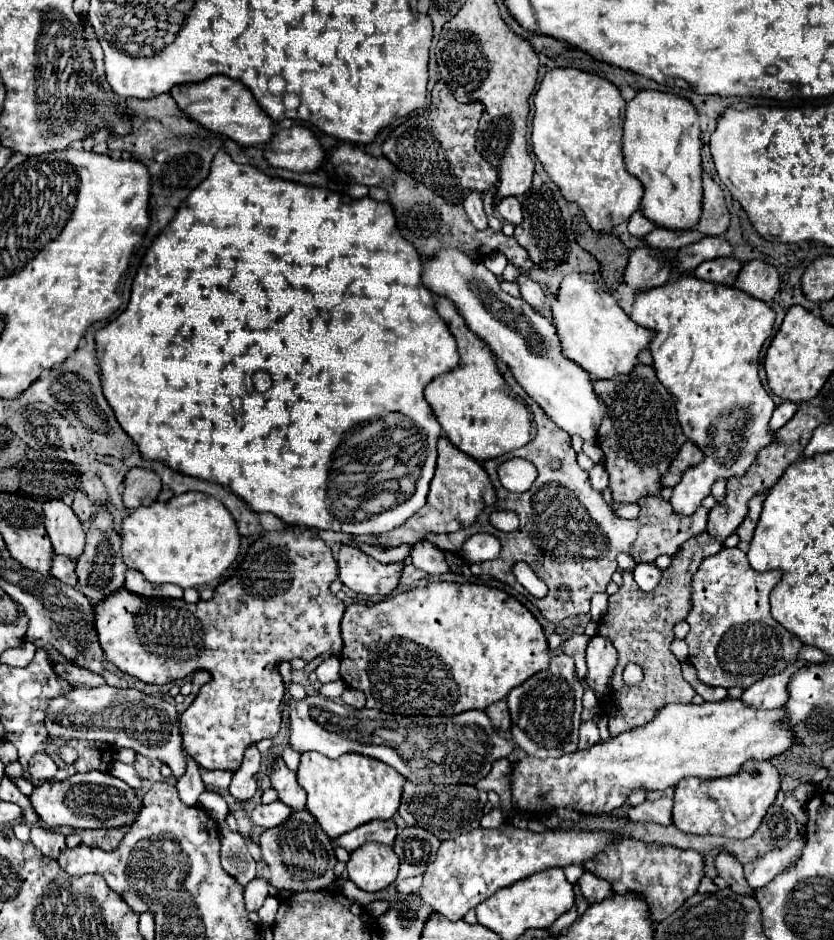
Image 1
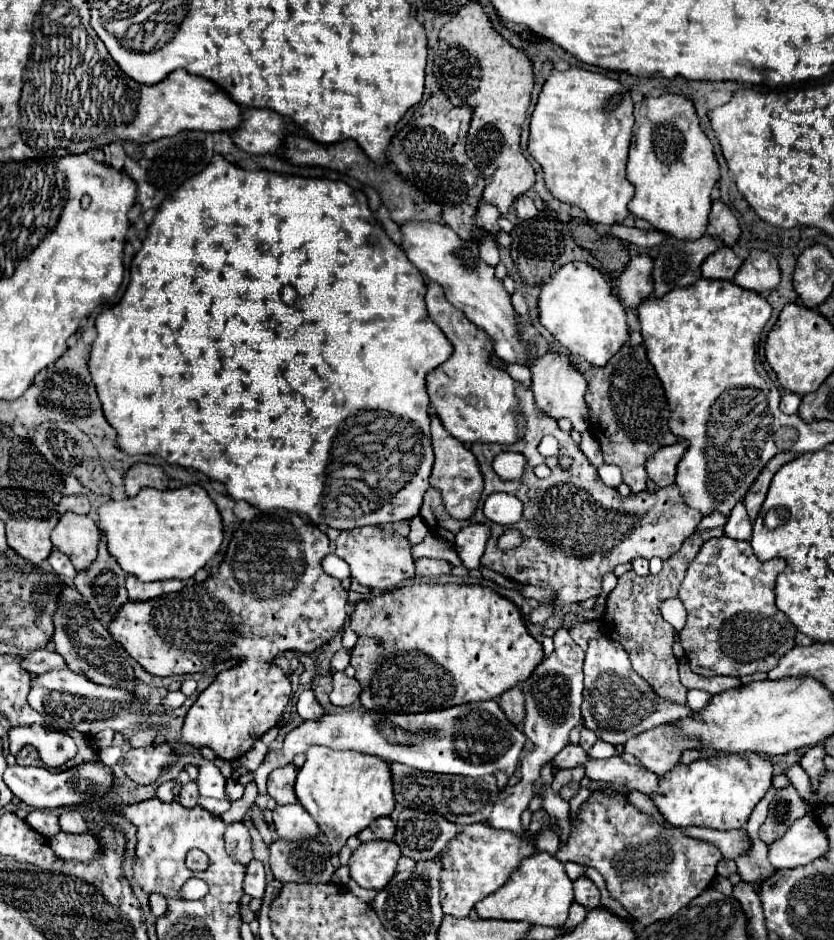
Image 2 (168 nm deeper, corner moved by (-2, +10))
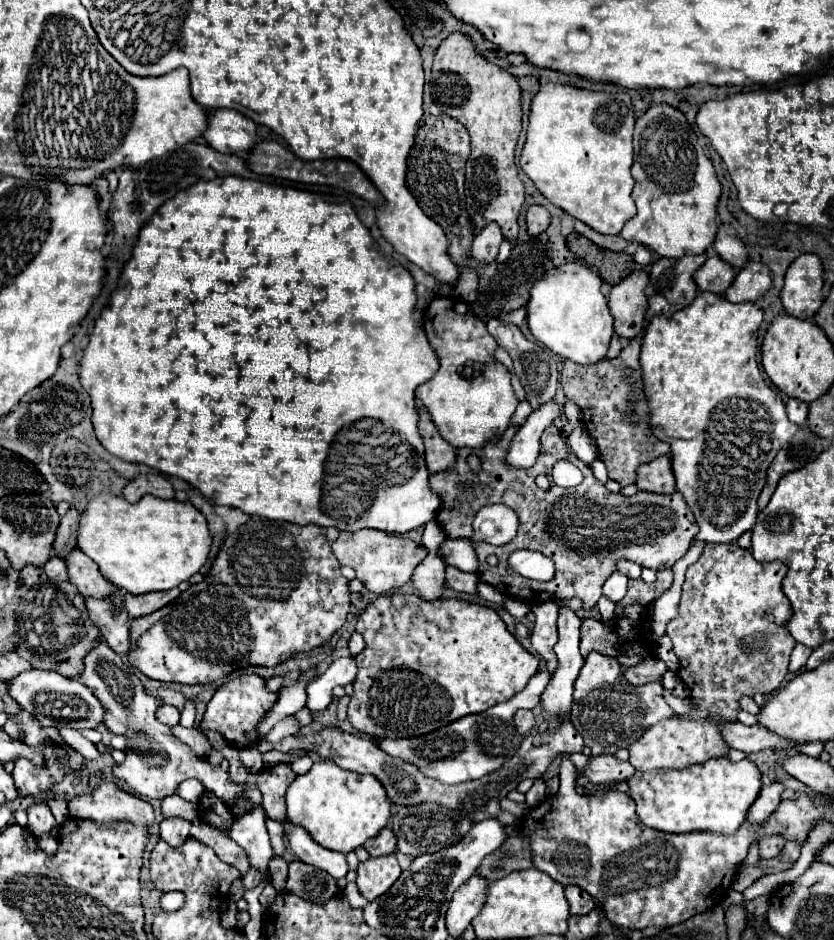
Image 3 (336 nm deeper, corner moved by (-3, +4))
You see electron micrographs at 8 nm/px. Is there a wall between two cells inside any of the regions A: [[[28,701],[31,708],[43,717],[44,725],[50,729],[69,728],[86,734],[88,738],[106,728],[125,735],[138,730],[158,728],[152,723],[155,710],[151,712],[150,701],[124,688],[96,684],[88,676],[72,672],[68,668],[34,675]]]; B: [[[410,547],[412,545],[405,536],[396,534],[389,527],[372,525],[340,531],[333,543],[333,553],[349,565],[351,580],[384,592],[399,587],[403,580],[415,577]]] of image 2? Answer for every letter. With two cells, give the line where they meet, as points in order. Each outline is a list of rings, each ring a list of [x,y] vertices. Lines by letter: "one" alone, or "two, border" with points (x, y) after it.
A: one
B: one

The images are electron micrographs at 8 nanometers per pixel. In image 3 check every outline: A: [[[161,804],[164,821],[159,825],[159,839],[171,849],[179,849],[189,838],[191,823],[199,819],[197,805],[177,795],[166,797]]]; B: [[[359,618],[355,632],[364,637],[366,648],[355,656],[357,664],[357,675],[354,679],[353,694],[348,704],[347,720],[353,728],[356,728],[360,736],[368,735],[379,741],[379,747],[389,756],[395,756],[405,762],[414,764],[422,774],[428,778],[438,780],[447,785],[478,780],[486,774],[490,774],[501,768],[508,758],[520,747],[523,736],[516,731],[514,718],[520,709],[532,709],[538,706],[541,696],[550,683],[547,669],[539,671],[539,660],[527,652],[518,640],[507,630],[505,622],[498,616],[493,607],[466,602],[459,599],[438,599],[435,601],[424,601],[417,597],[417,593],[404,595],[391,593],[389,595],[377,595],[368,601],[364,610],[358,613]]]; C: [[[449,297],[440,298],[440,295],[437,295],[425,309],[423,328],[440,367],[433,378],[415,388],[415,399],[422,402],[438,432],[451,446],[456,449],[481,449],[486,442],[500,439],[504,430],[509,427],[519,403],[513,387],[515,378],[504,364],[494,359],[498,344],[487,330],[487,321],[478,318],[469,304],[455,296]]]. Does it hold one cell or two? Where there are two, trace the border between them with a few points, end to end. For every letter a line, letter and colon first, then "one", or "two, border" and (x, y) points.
A: two, border (164, 819), (179, 817), (191, 822)
B: two, border (539, 671), (518, 693), (478, 713), (464, 715), (422, 736), (382, 738), (379, 741)
C: one

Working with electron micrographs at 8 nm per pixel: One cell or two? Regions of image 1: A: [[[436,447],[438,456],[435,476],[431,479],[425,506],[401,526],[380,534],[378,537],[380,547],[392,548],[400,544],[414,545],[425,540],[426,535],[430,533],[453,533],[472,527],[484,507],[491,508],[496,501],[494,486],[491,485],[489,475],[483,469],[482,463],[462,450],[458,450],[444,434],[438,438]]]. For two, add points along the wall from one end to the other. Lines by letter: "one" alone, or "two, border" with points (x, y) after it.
A: one

